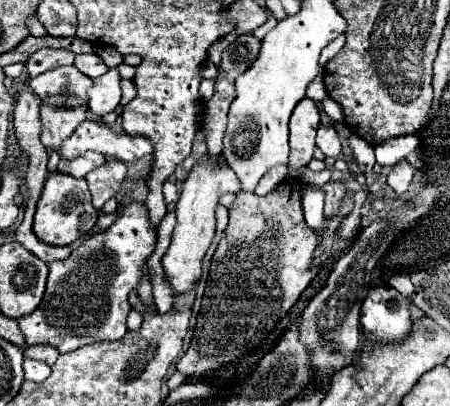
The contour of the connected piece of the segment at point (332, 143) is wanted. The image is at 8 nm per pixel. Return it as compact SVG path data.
M328 125L328 127L318 127L316 145L318 145L318 149L320 149L326 157L338 157L340 151L342 151L340 137L338 137L338 133L336 133L336 129L334 129L332 125Z

